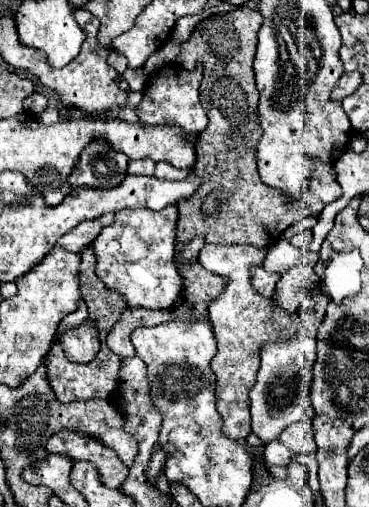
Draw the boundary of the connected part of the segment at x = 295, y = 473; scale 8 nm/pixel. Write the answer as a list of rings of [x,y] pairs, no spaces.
[[[290,462],[288,464],[288,480],[294,482],[298,488],[306,486],[308,484],[308,468],[302,466],[302,464],[296,464],[296,462]]]

